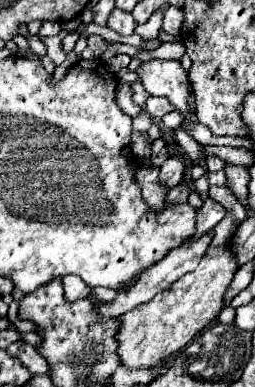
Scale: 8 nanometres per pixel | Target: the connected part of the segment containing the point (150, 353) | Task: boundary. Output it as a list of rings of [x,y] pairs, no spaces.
[[[226,211],[224,219],[216,225],[214,237],[210,243],[208,253],[204,253],[200,265],[180,277],[166,289],[166,293],[158,293],[158,297],[150,299],[148,303],[138,305],[130,313],[122,315],[122,325],[118,331],[120,341],[120,361],[130,367],[156,367],[160,365],[170,353],[176,353],[186,343],[190,343],[202,329],[206,329],[224,307],[224,293],[238,271],[238,259],[232,251],[232,237],[238,229],[238,223],[230,211]]]

